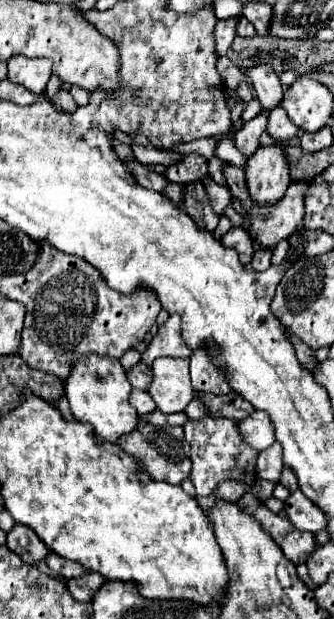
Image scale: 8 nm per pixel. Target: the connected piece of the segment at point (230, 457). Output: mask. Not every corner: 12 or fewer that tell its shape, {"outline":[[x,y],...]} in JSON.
{"outline":[[189,419],[191,481],[257,481],[257,451],[231,419]]}

